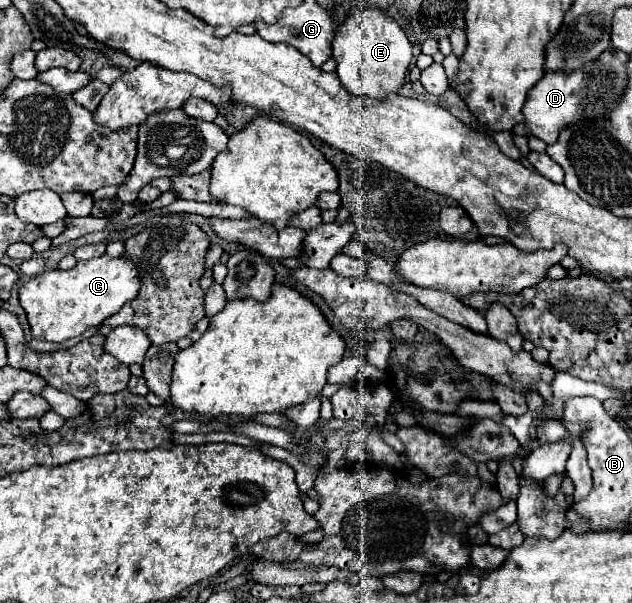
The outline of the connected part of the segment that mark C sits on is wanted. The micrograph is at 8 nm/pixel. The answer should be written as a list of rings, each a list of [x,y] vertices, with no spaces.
[[[91,258],[77,262],[71,270],[49,270],[31,278],[19,288],[19,300],[27,312],[31,334],[37,340],[63,342],[83,334],[89,328],[101,326],[103,320],[117,314],[127,302],[139,294],[139,272],[125,258]]]

